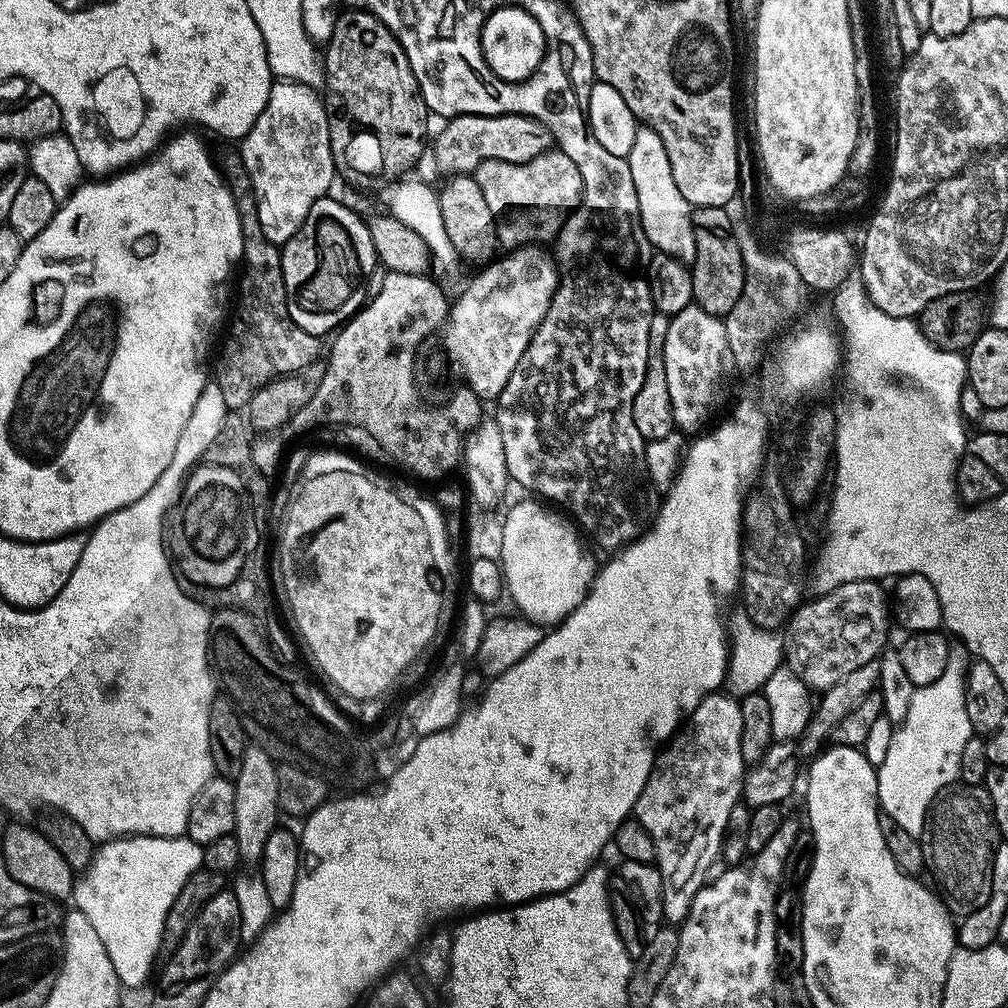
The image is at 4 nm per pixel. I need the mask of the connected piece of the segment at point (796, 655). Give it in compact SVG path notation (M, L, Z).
M874 580L846 582L817 595L817 600L801 603L792 613L786 625L786 664L809 690L823 690L842 682L846 674L866 666L884 651L889 643L890 600L880 588Z

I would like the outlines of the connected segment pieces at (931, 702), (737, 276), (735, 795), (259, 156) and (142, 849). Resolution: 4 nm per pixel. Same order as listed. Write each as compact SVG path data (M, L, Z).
M960 646L949 651L948 655L952 660L960 660L960 664L946 662L946 670L942 670L942 675L930 682L930 686L914 688L906 718L890 738L886 762L879 764L876 770L876 798L881 813L906 830L906 834L917 838L922 834L923 826L920 823L920 812L928 812L924 809L928 792L938 795L944 788L955 785L961 779L960 763L964 760L968 743L974 737L970 714L966 714L964 690L970 653L967 648Z
M714 206L692 209L692 225L696 243L696 260L690 265L692 298L703 312L721 318L727 316L730 310L734 310L734 302L738 302L744 285L742 250L738 246L735 235L731 231L724 232L728 228L728 214L730 214L728 208Z
M714 691L683 721L676 735L657 751L652 773L650 778L646 778L646 786L642 786L642 794L638 794L634 809L634 819L656 844L655 865L662 874L664 920L669 925L679 926L684 923L698 890L709 879L708 871L721 855L727 818L734 806L741 803L745 775L740 700L723 691Z
M291 80L273 83L266 110L258 114L258 122L244 135L240 148L240 160L248 171L252 192L256 195L256 220L260 223L259 235L270 244L284 245L302 226L310 206L329 195L332 179L337 179L336 163L330 150L328 119L324 113L323 99L307 84L293 84Z
M187 835L182 836L122 836L119 840L101 843L95 849L92 863L75 881L75 907L86 918L90 918L90 926L102 938L102 946L106 946L106 954L110 954L110 962L114 962L114 970L118 974L121 985L125 989L140 988L148 980L152 967L156 964L156 955L160 952L160 943L165 943L164 923L170 906L174 906L174 898L178 898L178 890L186 886L186 878L199 872L204 863L204 849Z

